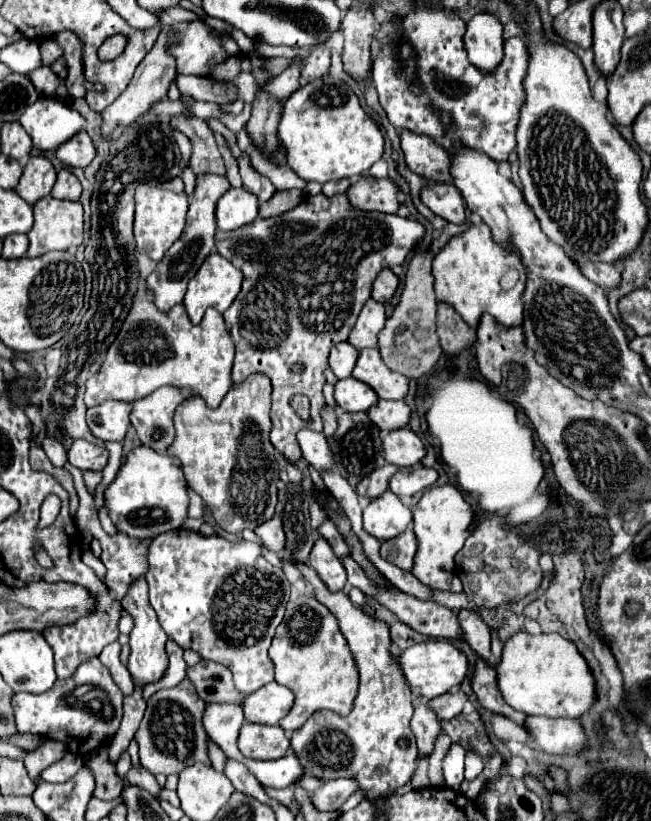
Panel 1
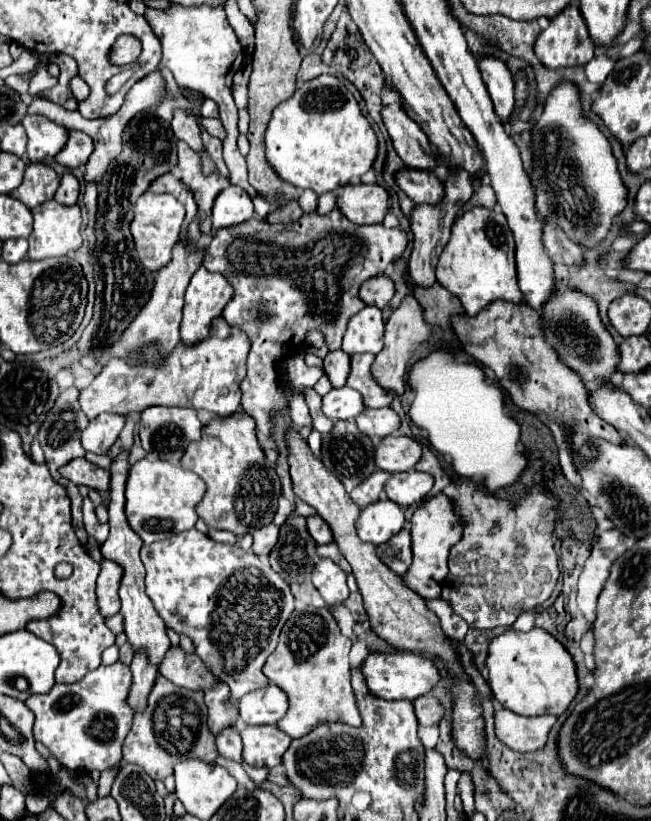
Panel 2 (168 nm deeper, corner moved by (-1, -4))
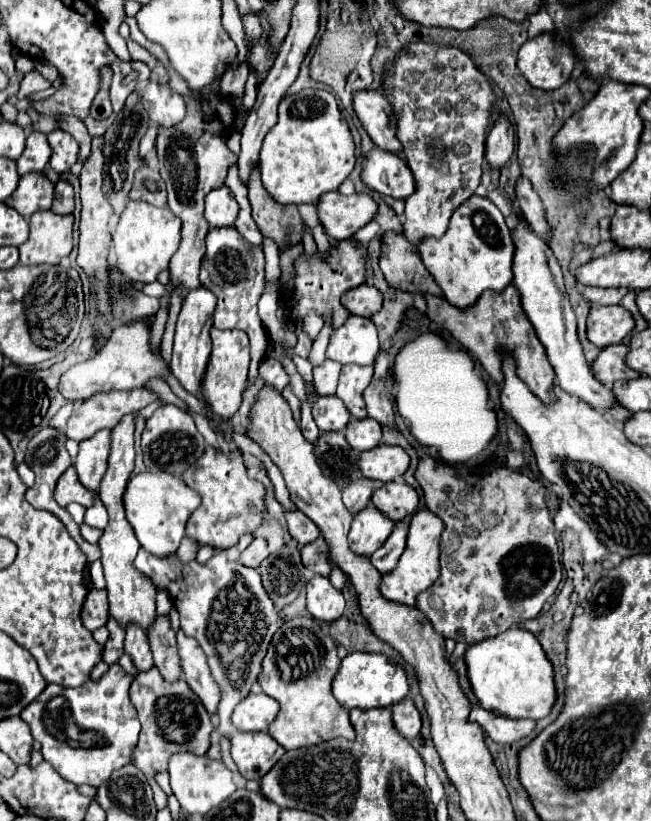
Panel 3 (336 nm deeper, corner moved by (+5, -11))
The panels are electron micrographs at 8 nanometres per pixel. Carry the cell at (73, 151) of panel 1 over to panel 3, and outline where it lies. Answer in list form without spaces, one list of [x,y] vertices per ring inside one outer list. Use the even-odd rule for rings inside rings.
[[[54,129],[52,133],[48,133],[48,143],[52,147],[52,159],[50,165],[56,173],[64,173],[70,171],[70,167],[78,161],[78,143],[76,139],[62,131],[62,129]]]

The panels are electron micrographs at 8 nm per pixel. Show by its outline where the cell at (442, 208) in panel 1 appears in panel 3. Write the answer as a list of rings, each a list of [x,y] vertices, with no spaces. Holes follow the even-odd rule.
[[[378,147],[366,155],[360,177],[368,189],[380,195],[390,195],[394,199],[406,199],[408,193],[412,193],[416,187],[412,171],[408,171],[404,159]]]

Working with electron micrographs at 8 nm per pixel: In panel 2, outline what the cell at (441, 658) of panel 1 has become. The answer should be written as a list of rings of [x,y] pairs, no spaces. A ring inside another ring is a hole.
[[[414,652],[370,654],[362,664],[362,672],[364,672],[366,684],[368,684],[370,692],[374,692],[374,696],[384,698],[384,700],[410,700],[410,702],[428,694],[442,678],[438,666],[430,658],[418,656]]]

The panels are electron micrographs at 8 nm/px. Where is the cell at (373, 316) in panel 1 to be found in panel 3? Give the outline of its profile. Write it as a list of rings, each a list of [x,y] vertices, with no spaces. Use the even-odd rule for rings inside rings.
[[[348,317],[342,327],[330,335],[326,357],[342,365],[372,365],[378,353],[376,327],[366,317]]]

